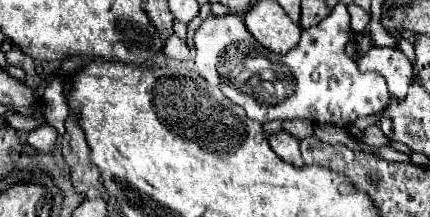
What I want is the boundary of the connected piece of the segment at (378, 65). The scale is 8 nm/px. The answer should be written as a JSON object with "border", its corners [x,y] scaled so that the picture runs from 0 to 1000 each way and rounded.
{"border":[[[858,226],[835,263],[840,327],[877,327],[895,355],[905,392],[905,438],[923,465],[937,465],[947,438],[951,382],[960,382],[960,300],[928,226]]]}

